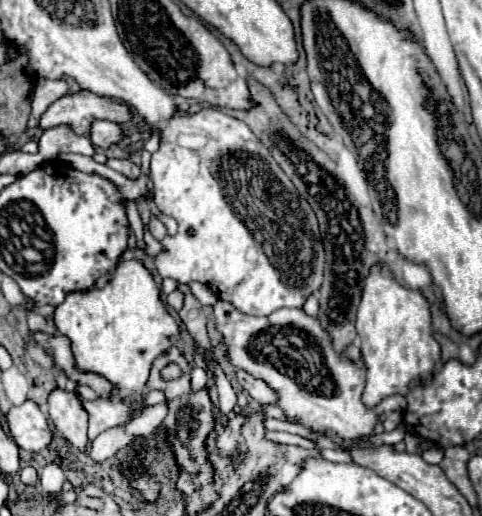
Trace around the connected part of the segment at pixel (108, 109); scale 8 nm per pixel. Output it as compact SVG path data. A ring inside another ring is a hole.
M78 90L58 98L40 118L38 128L48 130L54 126L70 126L78 136L90 136L94 120L112 120L126 124L132 120L132 112L126 104L118 104L108 96L98 96L90 90Z

